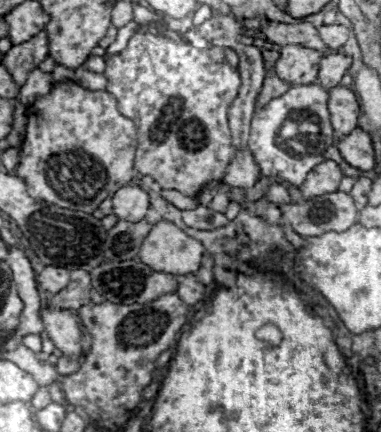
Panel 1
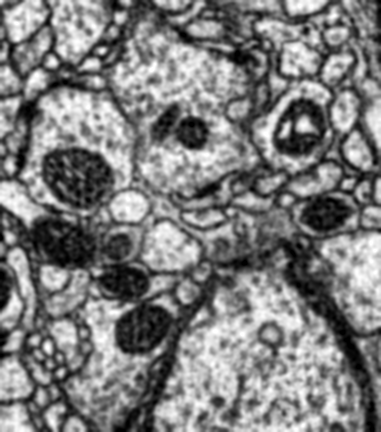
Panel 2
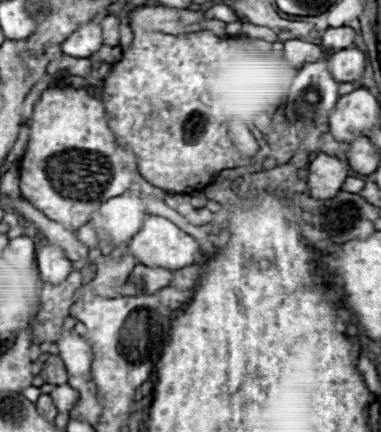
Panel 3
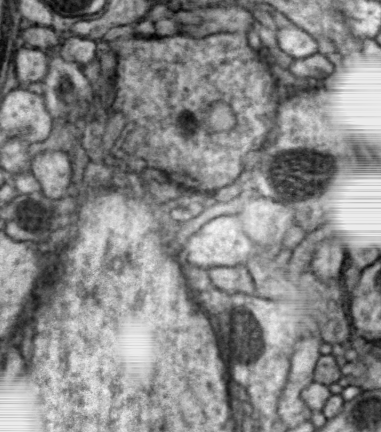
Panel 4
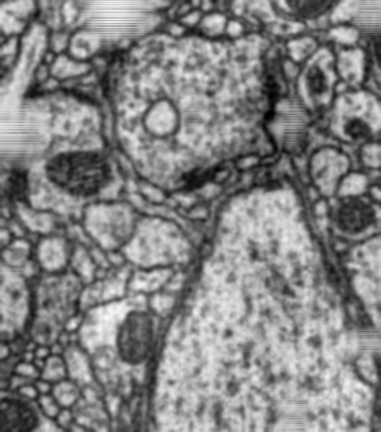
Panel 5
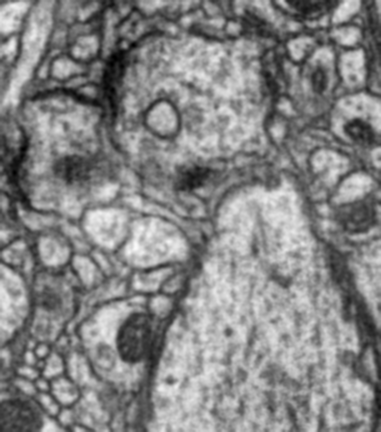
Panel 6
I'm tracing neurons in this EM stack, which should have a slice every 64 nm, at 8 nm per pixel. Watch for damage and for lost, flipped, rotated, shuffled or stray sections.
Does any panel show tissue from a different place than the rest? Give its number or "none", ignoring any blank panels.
none

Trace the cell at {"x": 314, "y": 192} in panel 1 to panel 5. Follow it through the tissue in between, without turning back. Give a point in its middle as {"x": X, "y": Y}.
{"x": 328, "y": 166}

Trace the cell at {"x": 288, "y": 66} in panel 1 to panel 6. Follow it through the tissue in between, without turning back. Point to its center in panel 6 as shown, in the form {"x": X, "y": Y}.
{"x": 298, "y": 47}

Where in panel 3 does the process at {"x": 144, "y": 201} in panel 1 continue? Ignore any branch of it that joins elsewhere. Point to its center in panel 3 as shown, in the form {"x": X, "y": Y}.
{"x": 121, "y": 217}

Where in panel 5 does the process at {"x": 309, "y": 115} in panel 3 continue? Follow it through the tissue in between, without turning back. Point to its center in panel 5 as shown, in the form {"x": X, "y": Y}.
{"x": 314, "y": 87}

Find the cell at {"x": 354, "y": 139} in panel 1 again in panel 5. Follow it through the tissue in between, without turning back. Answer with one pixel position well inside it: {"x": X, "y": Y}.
{"x": 372, "y": 155}

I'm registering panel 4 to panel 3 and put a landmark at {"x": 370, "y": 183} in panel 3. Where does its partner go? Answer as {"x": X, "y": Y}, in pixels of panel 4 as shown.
{"x": 10, "y": 183}

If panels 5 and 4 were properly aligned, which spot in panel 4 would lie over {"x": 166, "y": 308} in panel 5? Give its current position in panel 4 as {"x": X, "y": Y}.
{"x": 214, "y": 308}

